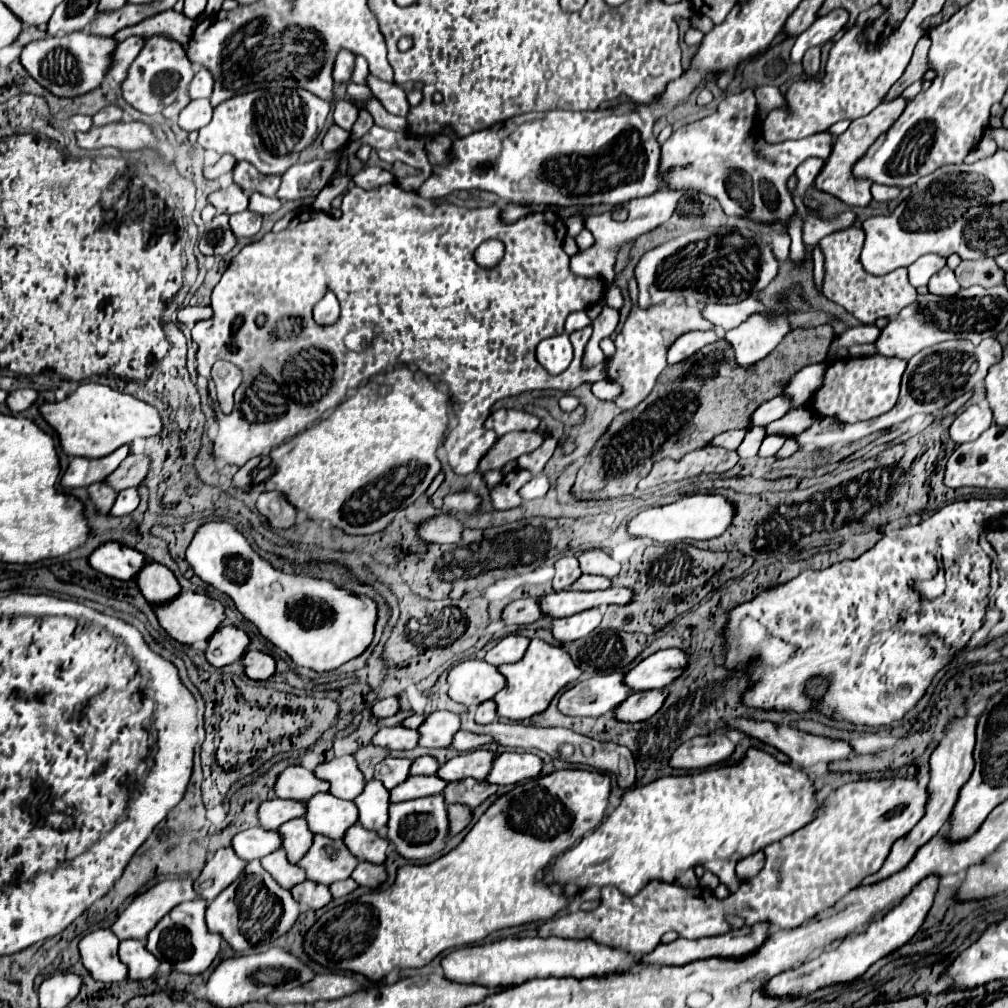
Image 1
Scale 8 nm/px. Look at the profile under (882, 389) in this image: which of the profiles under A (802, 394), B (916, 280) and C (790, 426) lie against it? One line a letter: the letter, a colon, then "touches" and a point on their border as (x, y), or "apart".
A: touches (822, 382)
B: apart
C: touches (813, 410)

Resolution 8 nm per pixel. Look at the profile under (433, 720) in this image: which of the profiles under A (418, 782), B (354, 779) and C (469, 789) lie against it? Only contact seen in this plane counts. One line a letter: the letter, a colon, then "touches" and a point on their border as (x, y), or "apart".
A: apart
B: apart
C: apart

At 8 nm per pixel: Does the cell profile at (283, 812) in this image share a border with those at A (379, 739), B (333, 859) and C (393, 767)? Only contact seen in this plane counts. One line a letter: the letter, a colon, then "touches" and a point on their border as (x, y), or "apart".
A: apart
B: apart
C: apart

